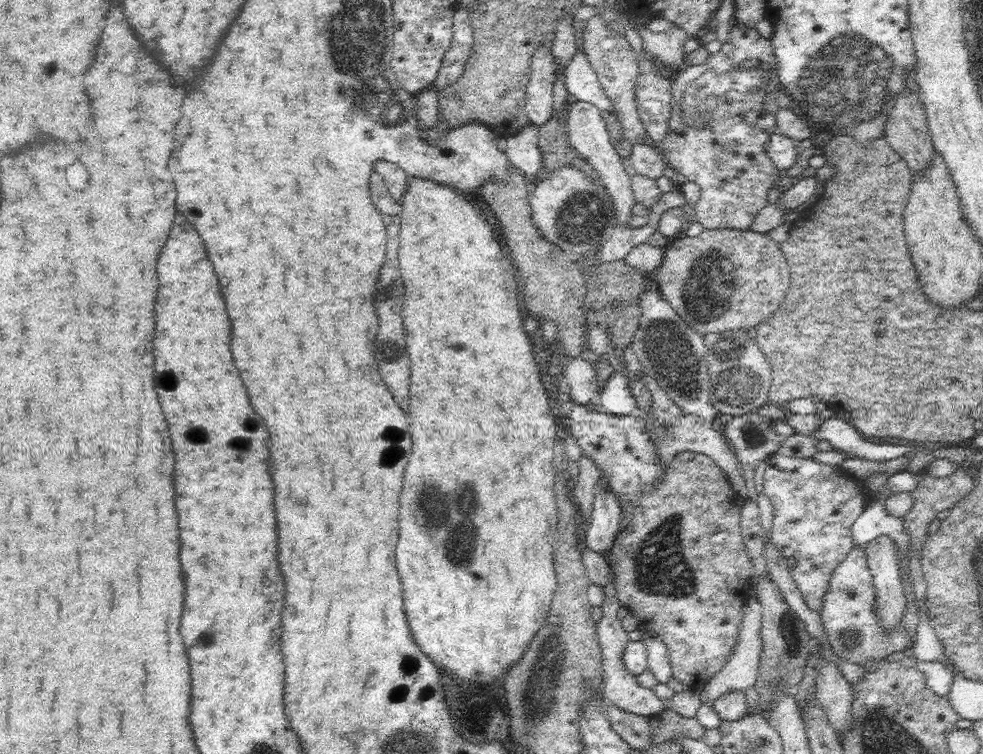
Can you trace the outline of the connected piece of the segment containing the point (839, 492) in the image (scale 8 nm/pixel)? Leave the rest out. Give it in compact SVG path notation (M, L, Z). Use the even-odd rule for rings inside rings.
M776 452L766 460L764 470L763 493L770 499L773 516L768 535L776 550L790 561L790 576L801 591L806 606L810 610L820 611L832 573L854 547L851 526L867 507L871 492L865 482L850 477L843 465L832 467L812 457L789 457Z

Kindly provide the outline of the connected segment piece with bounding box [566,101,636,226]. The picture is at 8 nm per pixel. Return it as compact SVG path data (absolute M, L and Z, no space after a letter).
M576 101L567 110L566 134L569 143L583 156L585 162L594 167L599 174L598 181L606 189L613 202L614 218L618 226L628 226L632 217L633 204L636 202L631 187L631 180L622 165L623 158L616 153L616 147L611 141L607 124L604 122L601 111L592 103Z

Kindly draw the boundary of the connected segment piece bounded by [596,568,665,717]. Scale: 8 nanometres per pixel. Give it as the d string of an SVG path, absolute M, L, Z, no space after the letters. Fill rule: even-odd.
M611 568L611 574L613 575L612 583L608 583L606 587L603 587L605 599L604 604L600 606L603 615L596 623L596 634L601 648L601 663L603 666L603 697L606 703L614 705L626 712L637 714L638 716L650 717L658 715L665 710L665 699L656 696L653 689L640 686L637 676L633 672L630 672L624 664L623 652L630 640L628 639L628 632L624 630L617 613L622 604L617 597L613 568Z

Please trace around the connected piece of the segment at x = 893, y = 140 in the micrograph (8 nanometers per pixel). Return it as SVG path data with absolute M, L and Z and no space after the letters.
M905 87L904 92L900 92L897 96L896 104L886 121L883 134L887 138L889 145L907 162L908 168L913 171L913 174L929 168L936 150L932 142L932 135L929 131L920 93L916 94L907 87Z

